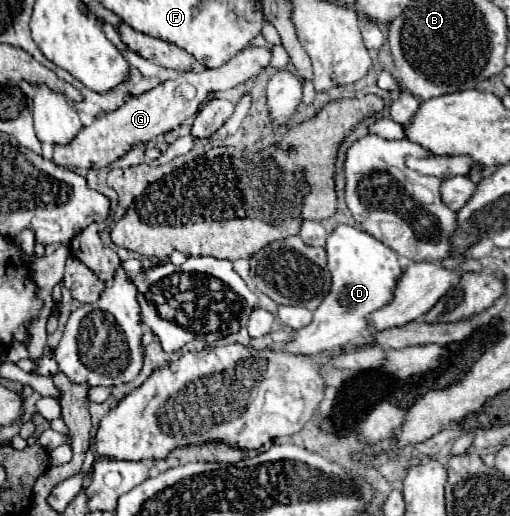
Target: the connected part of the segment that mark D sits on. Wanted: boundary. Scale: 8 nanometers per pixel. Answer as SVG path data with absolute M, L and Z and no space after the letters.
M341 224L327 238L327 256L329 256L329 272L333 278L331 292L325 296L321 306L315 310L313 322L307 328L297 330L295 340L289 344L275 344L277 350L287 350L291 354L319 354L323 350L337 350L351 340L359 338L365 330L369 330L369 314L385 308L393 300L393 292L399 276L403 274L403 266L397 254L375 240L365 230L355 226Z

